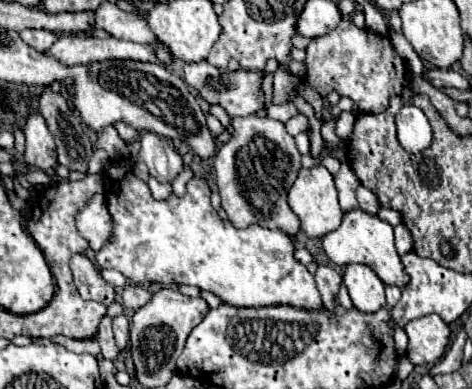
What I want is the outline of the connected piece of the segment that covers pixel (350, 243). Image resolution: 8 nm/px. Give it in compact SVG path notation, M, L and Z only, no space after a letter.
M352 210L348 214L344 214L342 226L336 232L330 232L322 240L322 246L324 246L326 254L330 256L330 260L336 262L338 266L346 266L348 262L366 264L376 272L376 276L386 286L398 286L402 290L410 282L410 278L406 276L406 272L402 268L402 260L394 248L392 226L388 222L382 222L378 216L370 216L362 210Z

